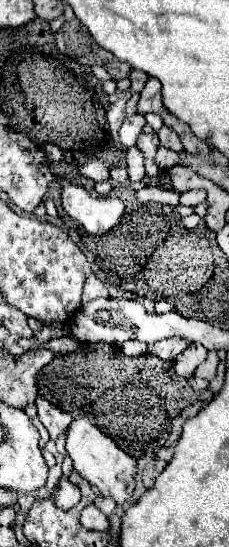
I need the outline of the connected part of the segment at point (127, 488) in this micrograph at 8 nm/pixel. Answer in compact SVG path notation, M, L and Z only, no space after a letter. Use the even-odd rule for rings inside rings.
M76 419L72 421L68 433L66 433L66 451L74 461L74 469L88 479L90 485L98 489L100 495L114 499L118 505L124 505L130 501L134 489L136 489L136 459L126 455L108 435L104 435L98 427L94 427L88 419Z

